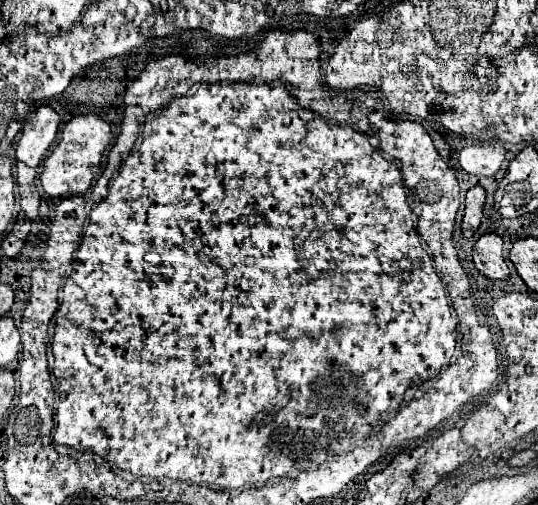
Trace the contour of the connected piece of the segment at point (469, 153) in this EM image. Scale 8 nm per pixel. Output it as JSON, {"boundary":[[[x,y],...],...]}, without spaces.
{"boundary":[[[500,143],[468,145],[468,147],[460,149],[458,163],[470,175],[492,177],[502,167],[504,157],[506,157],[506,149]]]}

